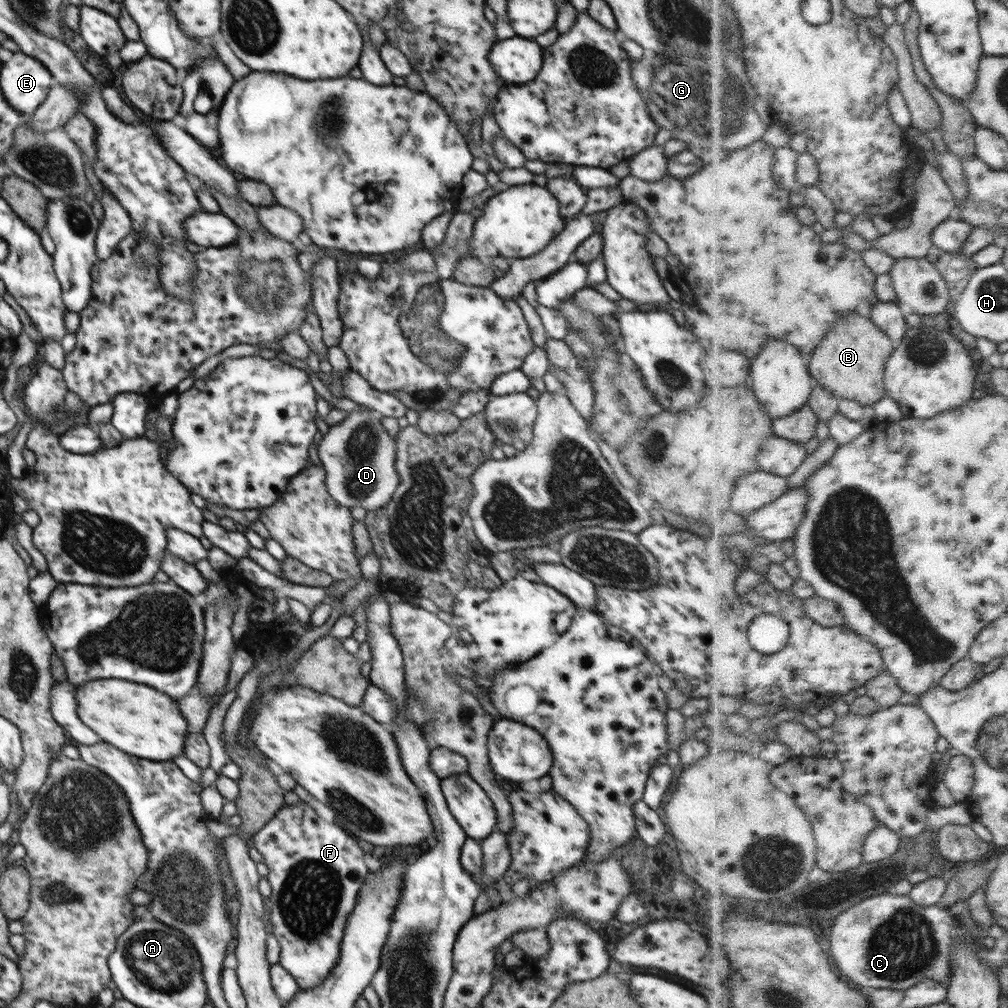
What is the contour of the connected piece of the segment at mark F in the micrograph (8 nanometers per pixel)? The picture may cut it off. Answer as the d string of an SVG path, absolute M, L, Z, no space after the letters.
M305 801L282 805L253 839L254 848L262 854L269 870L267 879L272 886L271 896L267 899L271 910L269 931L281 948L279 964L296 979L301 989L314 988L337 965L347 916L370 874L364 861L364 848L336 822L322 819Z

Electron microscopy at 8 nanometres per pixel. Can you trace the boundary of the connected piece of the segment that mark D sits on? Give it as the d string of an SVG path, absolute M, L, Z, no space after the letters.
M364 407L360 412L350 412L338 424L329 427L317 444L322 466L326 471L326 488L330 496L346 508L365 508L373 511L383 507L392 498L400 484L400 477L395 469L396 441L382 424L383 415L372 408Z

